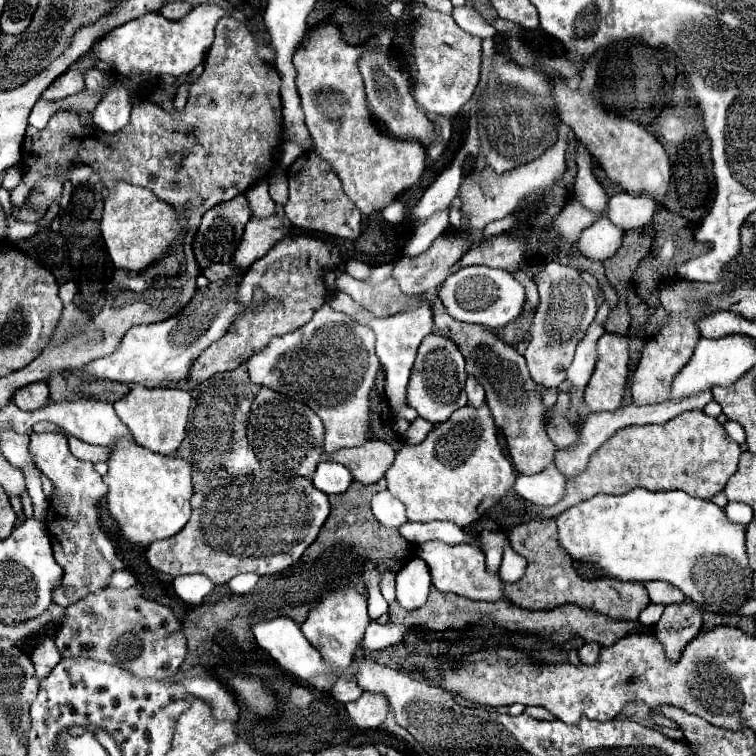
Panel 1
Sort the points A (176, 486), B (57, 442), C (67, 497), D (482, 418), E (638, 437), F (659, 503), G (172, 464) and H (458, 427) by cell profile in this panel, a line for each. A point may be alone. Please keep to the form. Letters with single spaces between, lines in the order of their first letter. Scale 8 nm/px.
A G
B C
D H
E
F

